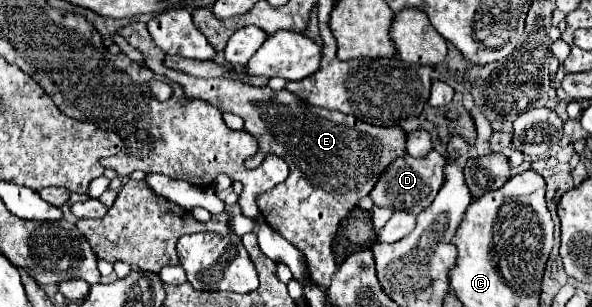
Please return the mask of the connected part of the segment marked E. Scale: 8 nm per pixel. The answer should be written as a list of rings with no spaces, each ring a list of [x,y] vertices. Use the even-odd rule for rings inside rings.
[[[130,23],[120,35],[146,57],[146,63],[154,73],[180,83],[186,97],[204,99],[222,113],[242,117],[244,131],[248,131],[260,145],[258,155],[250,159],[252,165],[258,165],[266,155],[278,155],[288,163],[288,179],[268,193],[262,193],[258,197],[258,207],[266,223],[304,253],[310,283],[328,287],[336,271],[332,241],[338,233],[340,221],[374,189],[382,171],[386,171],[394,159],[406,155],[406,131],[402,127],[368,125],[354,115],[312,107],[284,89],[272,91],[268,87],[252,87],[226,77],[200,79],[166,69],[160,63],[164,53],[152,41],[146,23]]]

